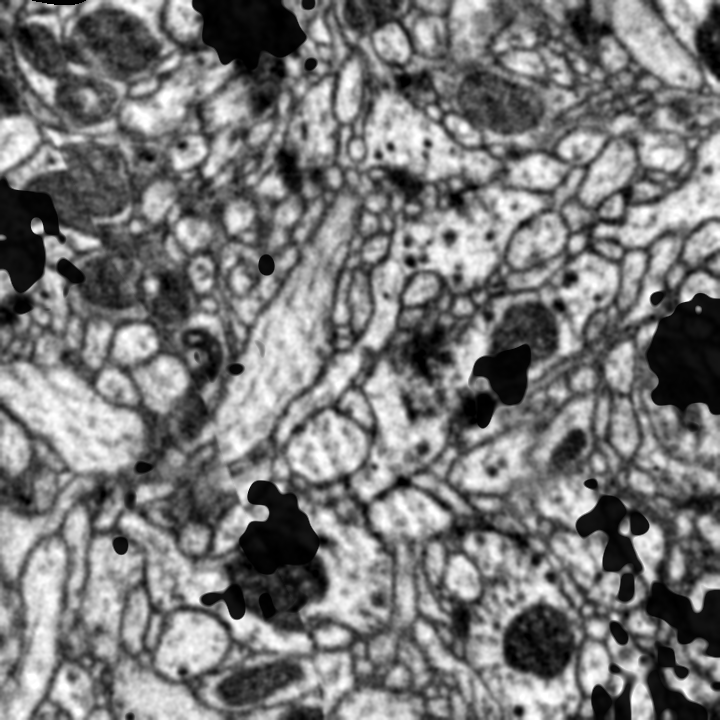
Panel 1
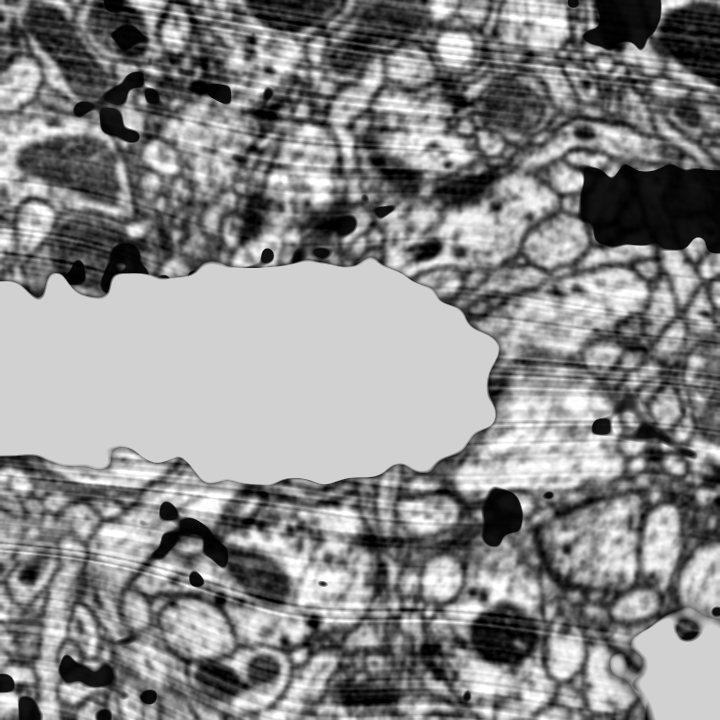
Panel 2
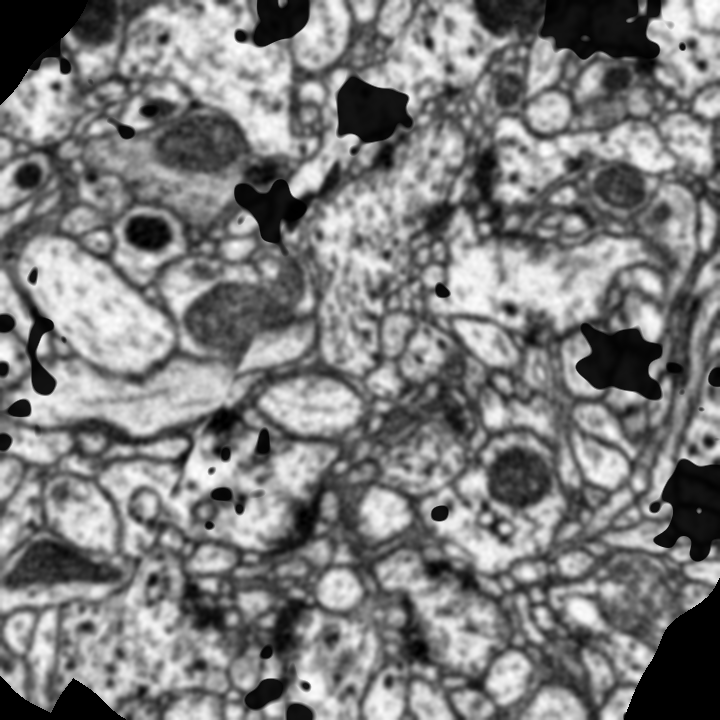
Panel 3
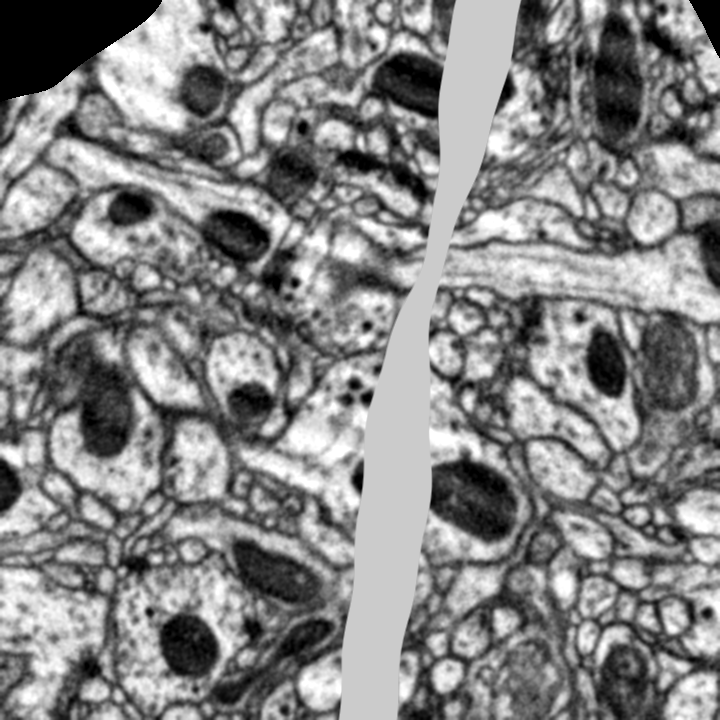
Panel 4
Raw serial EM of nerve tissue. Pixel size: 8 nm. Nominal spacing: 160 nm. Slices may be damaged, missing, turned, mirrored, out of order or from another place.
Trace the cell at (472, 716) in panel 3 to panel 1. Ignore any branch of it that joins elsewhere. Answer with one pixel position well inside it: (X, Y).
(640, 622)

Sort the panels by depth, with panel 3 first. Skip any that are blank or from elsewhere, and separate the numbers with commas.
3, 2, 1, 4

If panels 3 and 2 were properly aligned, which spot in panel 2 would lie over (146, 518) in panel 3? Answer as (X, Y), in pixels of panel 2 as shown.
(259, 604)

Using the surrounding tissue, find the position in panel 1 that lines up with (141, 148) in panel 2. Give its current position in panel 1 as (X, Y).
(149, 148)

